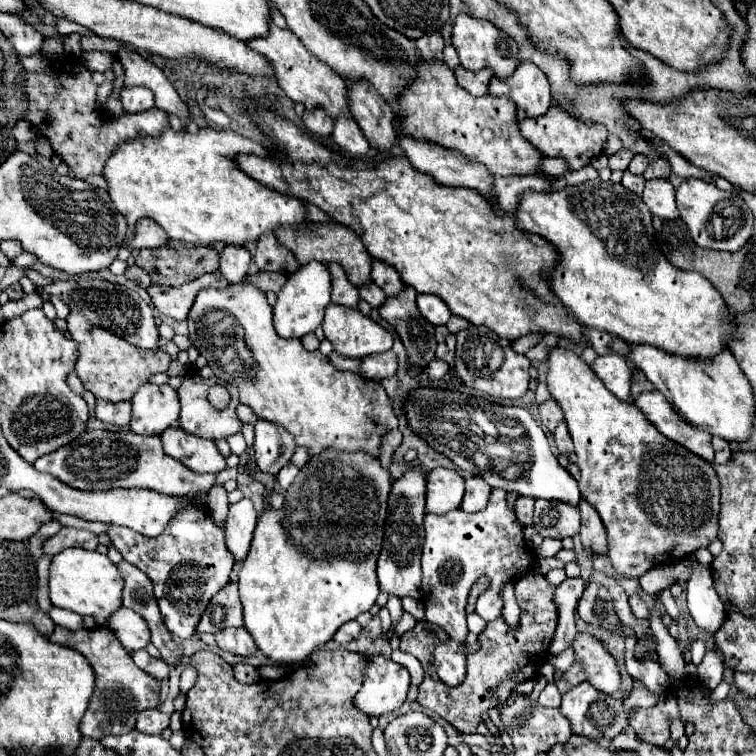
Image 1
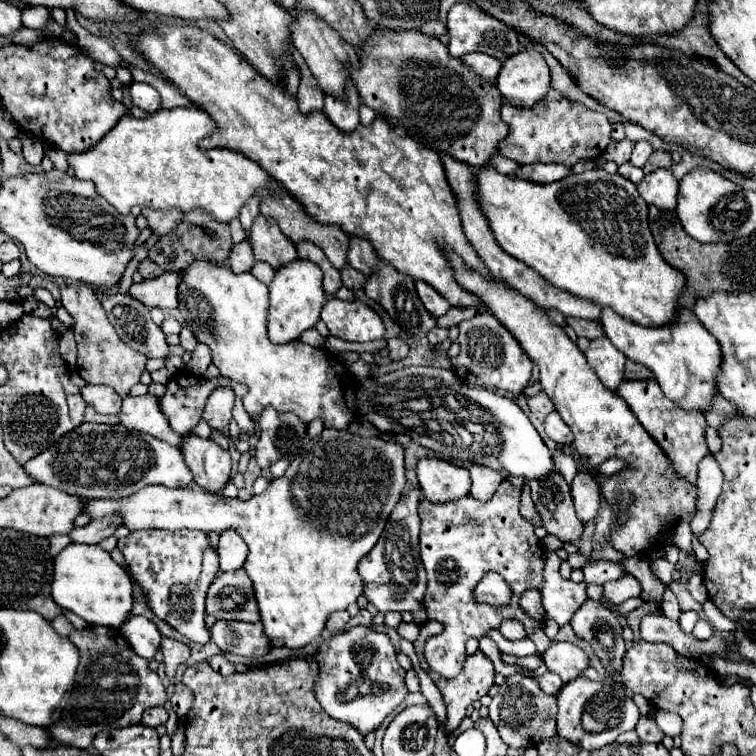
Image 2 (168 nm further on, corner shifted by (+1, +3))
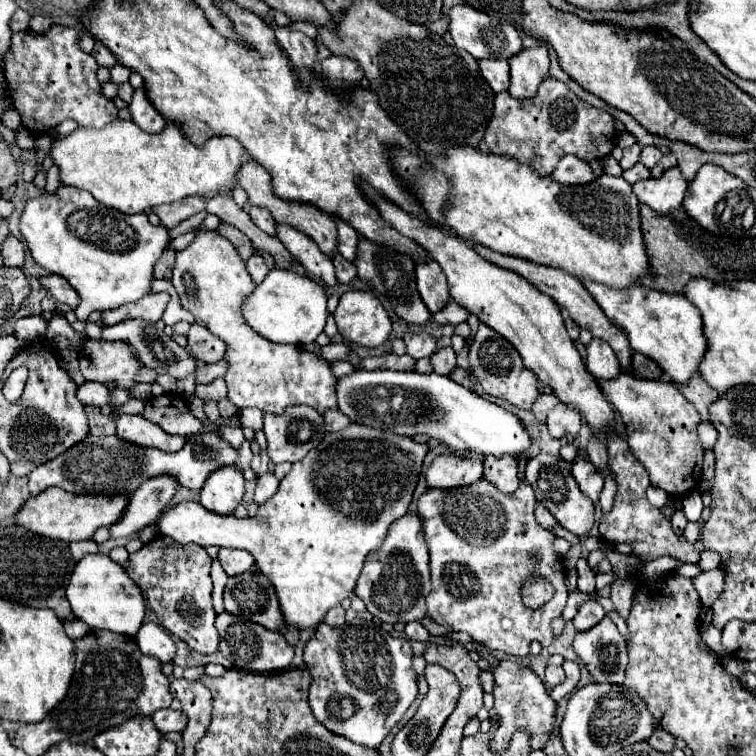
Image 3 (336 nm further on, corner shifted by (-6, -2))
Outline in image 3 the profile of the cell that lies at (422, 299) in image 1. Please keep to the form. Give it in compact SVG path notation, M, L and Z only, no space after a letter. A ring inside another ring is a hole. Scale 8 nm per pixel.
M431 258L415 260L415 282L417 282L417 290L421 294L421 300L429 308L431 314L441 310L451 300L449 288L445 282L445 274L435 260L431 260Z

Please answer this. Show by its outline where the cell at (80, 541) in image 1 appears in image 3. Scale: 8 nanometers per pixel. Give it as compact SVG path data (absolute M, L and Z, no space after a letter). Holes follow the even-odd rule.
M171 476L149 478L147 482L143 482L143 486L139 486L139 490L131 494L129 506L123 512L121 520L109 528L111 536L131 536L133 532L149 526L163 512L177 490L179 482L175 482Z

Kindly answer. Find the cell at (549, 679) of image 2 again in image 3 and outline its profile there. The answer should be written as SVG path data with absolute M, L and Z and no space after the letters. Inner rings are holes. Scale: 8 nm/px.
M547 666L545 676L547 676L547 682L551 686L555 686L555 684L559 684L559 682L565 680L565 674L563 674L563 668L561 666Z

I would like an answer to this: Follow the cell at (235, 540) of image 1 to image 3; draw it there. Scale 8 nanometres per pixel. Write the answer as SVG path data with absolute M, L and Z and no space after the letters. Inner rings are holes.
M221 548L219 550L219 562L225 570L227 576L235 576L241 574L245 570L249 570L253 566L253 556L245 550L237 550L237 548Z

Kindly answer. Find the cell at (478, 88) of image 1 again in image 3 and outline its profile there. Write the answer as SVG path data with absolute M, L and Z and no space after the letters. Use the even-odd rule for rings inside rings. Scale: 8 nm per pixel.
M503 58L481 60L479 68L481 68L481 74L493 92L507 90L507 86L509 86L509 64L507 64L507 60L503 60Z

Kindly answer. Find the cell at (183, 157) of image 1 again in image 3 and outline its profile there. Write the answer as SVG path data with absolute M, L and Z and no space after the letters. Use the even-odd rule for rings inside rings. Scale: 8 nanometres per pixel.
M115 120L105 128L77 128L65 138L57 138L51 146L51 160L59 168L59 180L65 186L75 186L79 190L87 190L93 198L109 208L121 210L123 214L137 214L147 208L177 202L187 196L203 196L211 198L219 190L231 192L231 184L235 182L235 174L241 168L245 158L245 148L239 140L231 136L215 136L209 138L203 146L191 144L179 126L167 124L163 132L149 134L143 132L131 120Z

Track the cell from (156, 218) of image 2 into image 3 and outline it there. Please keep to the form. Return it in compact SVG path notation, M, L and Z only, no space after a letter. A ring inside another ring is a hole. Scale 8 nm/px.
M185 198L183 202L175 202L175 204L163 204L163 206L155 206L153 212L159 216L161 224L171 230L175 228L179 222L183 222L185 218L205 210L205 198Z

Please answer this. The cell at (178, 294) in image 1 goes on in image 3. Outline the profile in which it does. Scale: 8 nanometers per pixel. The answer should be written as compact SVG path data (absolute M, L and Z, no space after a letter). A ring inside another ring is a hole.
M165 292L147 294L145 298L141 298L135 304L125 304L125 306L119 306L115 310L103 312L101 320L105 326L115 326L115 324L119 324L123 320L131 320L131 318L139 318L145 322L157 322L157 320L161 320L161 316L165 312L169 298L171 296Z

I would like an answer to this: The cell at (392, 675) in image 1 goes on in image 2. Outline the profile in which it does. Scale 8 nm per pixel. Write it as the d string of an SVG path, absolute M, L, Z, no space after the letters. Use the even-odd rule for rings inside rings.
M352 627L350 631L334 635L318 647L316 661L320 661L320 679L316 683L316 699L322 709L338 721L354 725L360 733L370 733L404 701L408 689L404 685L404 669L396 661L396 649L388 635Z

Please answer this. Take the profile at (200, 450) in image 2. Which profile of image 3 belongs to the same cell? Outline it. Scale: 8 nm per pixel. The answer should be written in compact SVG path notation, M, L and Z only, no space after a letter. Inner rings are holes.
M225 466L215 470L207 478L201 490L201 504L215 514L227 516L233 514L241 504L243 492L245 492L245 478L241 470L235 466Z

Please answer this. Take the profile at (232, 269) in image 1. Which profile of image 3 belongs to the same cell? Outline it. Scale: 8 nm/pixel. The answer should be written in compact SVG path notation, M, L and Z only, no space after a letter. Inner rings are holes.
M253 254L251 260L247 260L247 272L249 272L249 276L253 278L253 282L259 284L259 282L263 282L263 278L267 276L269 266L265 264L265 260L263 260L259 254Z

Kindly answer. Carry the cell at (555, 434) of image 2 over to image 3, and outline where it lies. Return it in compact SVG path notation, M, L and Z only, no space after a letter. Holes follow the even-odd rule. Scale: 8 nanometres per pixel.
M561 402L553 410L549 410L545 424L547 424L551 436L573 440L579 434L581 418L579 418L579 412L573 406L567 406L567 404Z

